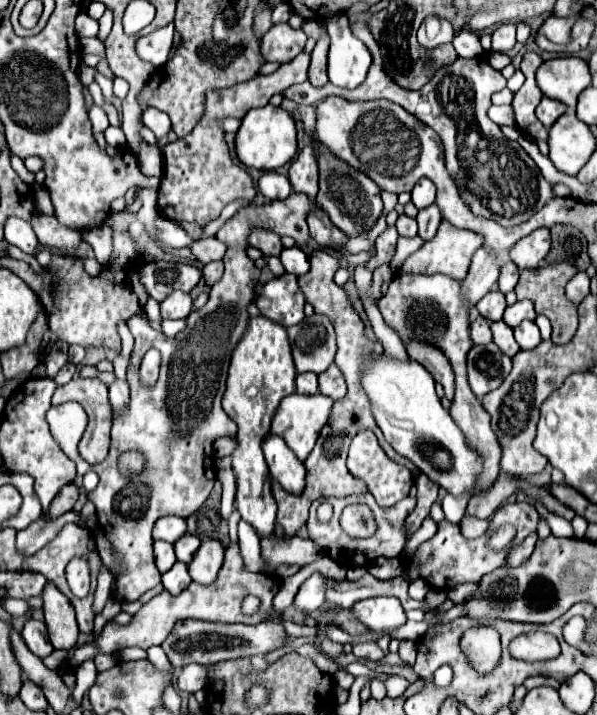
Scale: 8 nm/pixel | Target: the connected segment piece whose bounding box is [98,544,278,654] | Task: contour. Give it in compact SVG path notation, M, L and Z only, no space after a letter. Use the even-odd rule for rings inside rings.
M230 544L228 546L228 556L224 560L224 566L216 578L216 582L208 588L208 586L200 586L196 582L192 582L184 592L180 592L178 596L170 596L167 590L163 590L160 594L154 596L150 602L146 602L126 626L120 626L116 622L108 622L102 630L102 634L98 636L98 652L102 654L112 654L118 648L126 648L126 646L138 646L138 648L150 648L154 644L162 644L168 636L168 632L172 630L176 620L188 620L188 618L196 618L196 620L212 620L212 622L240 622L240 624L260 624L262 620L266 620L272 612L272 598L278 592L278 580L274 580L270 574L252 574L244 568L242 556L240 556L240 546L238 544ZM254 594L262 600L262 608L256 616L246 618L242 616L240 604L244 600L244 596Z

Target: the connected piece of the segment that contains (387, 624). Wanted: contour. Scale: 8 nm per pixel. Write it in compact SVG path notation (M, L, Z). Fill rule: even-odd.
M395 597L366 598L364 602L356 602L350 610L356 620L374 632L392 630L406 622L402 604Z

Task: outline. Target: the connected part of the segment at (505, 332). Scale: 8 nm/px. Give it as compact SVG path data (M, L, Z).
M494 322L492 324L492 334L494 334L494 344L506 354L506 356L514 356L520 348L514 340L514 334L512 334L512 328L506 324L506 322Z

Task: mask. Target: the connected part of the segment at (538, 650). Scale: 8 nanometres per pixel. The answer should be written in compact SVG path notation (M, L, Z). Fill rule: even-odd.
M528 632L510 642L510 654L514 658L534 662L534 660L548 660L560 654L558 640L546 632Z

